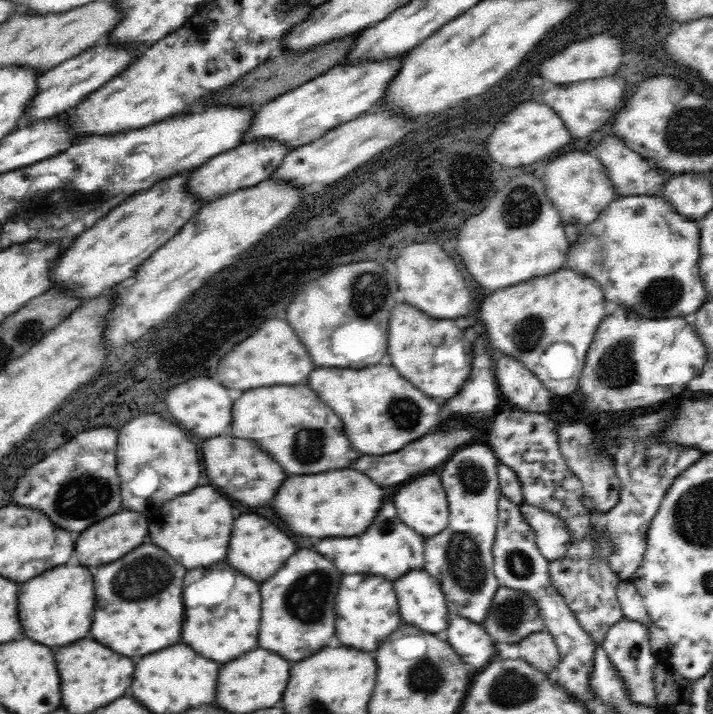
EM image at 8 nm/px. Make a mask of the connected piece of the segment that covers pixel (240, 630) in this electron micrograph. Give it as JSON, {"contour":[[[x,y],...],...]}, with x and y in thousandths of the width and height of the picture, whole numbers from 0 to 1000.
{"contour":[[[325,798],[331,818],[323,829],[323,838],[300,852],[261,852],[258,854],[258,882],[255,896],[266,902],[278,916],[300,922],[303,927],[323,927],[331,919],[362,905],[362,880],[365,880],[365,818],[351,812],[334,798]]]}

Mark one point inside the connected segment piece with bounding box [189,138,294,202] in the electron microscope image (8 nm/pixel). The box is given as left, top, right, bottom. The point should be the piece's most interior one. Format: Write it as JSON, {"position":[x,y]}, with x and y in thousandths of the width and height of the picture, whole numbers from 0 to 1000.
{"position":[358,224]}

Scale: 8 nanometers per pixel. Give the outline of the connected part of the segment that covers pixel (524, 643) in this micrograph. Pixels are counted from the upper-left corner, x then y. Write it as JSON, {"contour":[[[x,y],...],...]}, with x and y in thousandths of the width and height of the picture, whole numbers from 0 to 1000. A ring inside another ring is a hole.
{"contour":[[[746,885],[728,899],[729,923],[769,943],[784,929],[784,910],[771,885]]]}

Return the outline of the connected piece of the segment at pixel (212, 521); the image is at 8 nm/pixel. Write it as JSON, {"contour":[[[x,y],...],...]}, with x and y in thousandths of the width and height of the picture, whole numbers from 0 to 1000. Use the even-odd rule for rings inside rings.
{"contour":[[[278,681],[269,689],[255,692],[222,711],[219,723],[210,731],[210,754],[266,798],[278,793],[295,793],[317,782],[325,731],[325,706],[297,681]]]}

